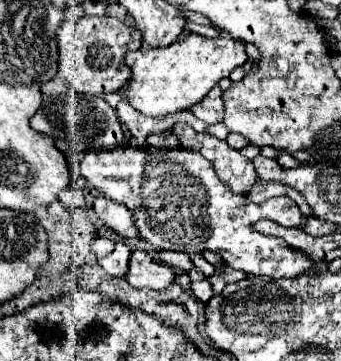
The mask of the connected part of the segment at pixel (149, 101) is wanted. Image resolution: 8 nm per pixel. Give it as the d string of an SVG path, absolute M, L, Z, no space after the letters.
M199 34L187 36L183 42L173 42L167 48L147 48L127 52L125 66L131 70L131 80L119 90L133 108L145 116L167 116L177 110L187 110L213 86L231 74L233 68L247 62L243 42L233 38L203 38Z

